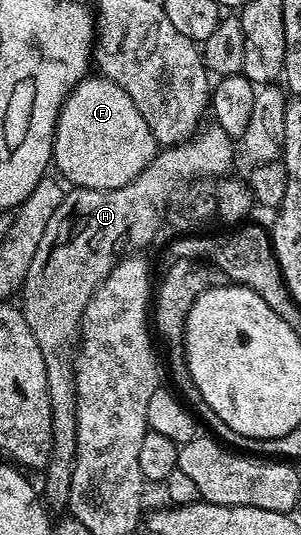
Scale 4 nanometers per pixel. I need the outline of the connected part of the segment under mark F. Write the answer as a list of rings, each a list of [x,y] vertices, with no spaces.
[[[88,77],[68,93],[55,121],[53,167],[68,184],[71,182],[72,188],[121,189],[147,168],[155,154],[153,133],[145,125],[141,109],[133,105],[133,97],[121,85],[102,77]]]

